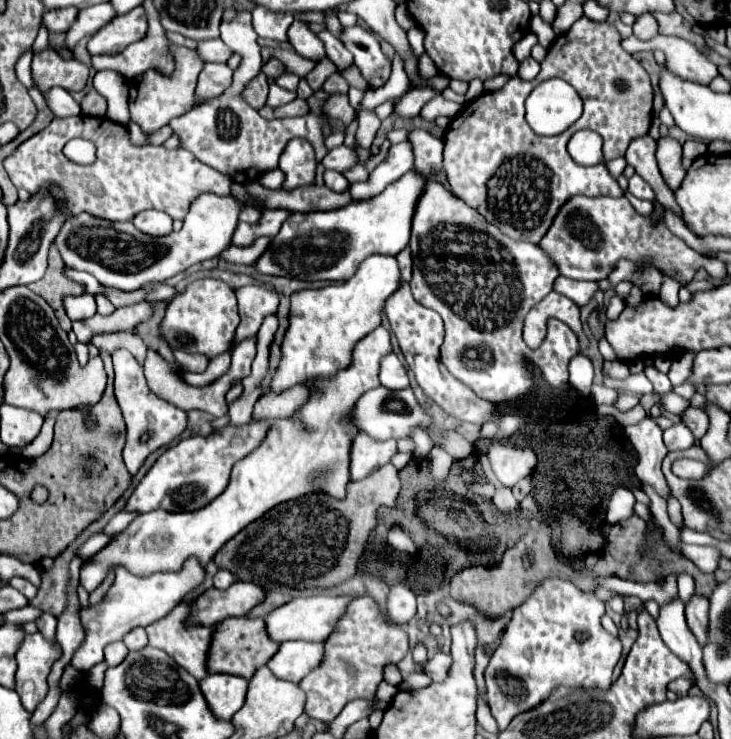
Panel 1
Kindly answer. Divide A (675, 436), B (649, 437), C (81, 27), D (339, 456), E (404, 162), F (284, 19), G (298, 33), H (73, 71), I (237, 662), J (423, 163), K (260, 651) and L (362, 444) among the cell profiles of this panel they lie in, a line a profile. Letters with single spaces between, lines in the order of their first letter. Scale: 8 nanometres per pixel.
A
B
C
D
E
F
G
H
I K
J
L

